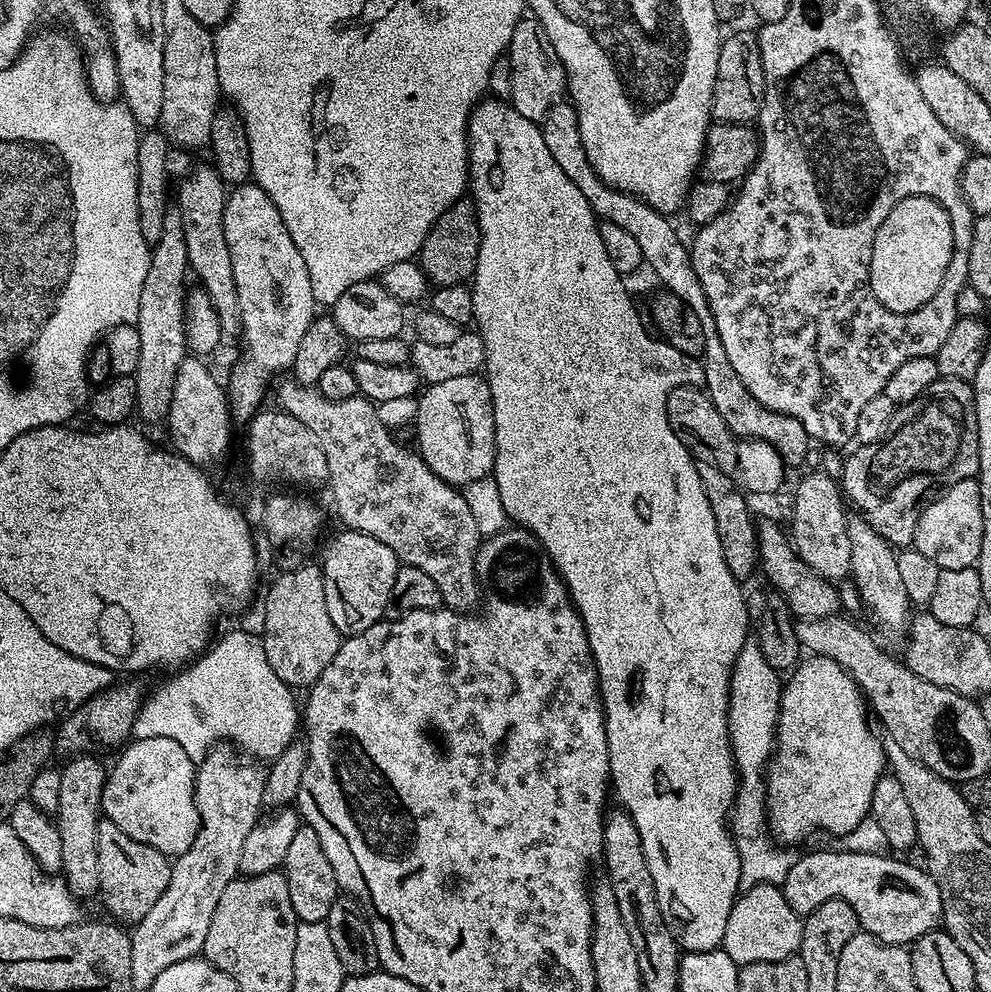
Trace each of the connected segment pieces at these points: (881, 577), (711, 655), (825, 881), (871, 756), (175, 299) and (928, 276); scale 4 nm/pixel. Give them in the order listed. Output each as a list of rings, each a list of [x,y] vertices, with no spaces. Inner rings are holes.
[[[863,518],[849,519],[848,533],[852,563],[850,580],[856,585],[863,611],[865,613],[868,611],[872,615],[871,627],[878,633],[881,641],[889,640],[890,643],[896,644],[900,640],[901,643],[905,639],[910,623],[910,611],[908,612],[910,601],[906,589],[902,587],[902,578],[896,561],[897,549],[887,544]]]
[[[481,99],[480,103],[472,109],[472,113],[468,116],[468,183],[470,185],[470,199],[476,205],[476,217],[478,218],[478,230],[480,231],[476,273],[474,273],[470,281],[472,297],[474,298],[474,314],[472,318],[475,331],[480,333],[480,337],[484,343],[483,371],[486,373],[486,379],[490,386],[490,394],[492,395],[492,405],[494,406],[494,434],[496,435],[494,479],[498,486],[498,498],[502,498],[502,506],[506,510],[509,521],[513,525],[533,532],[537,540],[540,541],[540,545],[546,549],[548,557],[552,559],[553,564],[556,566],[556,571],[559,572],[565,586],[568,588],[568,593],[572,599],[573,606],[576,608],[576,612],[584,623],[584,629],[590,642],[592,657],[596,663],[596,676],[600,680],[600,700],[604,703],[604,729],[606,730],[606,742],[608,743],[608,774],[610,784],[614,789],[614,796],[617,796],[621,800],[617,801],[622,805],[624,811],[630,814],[634,826],[638,826],[638,838],[642,838],[642,850],[646,854],[646,866],[650,866],[650,878],[654,878],[654,890],[658,898],[658,910],[662,910],[662,918],[666,922],[666,926],[672,931],[672,937],[674,937],[676,943],[680,945],[684,952],[709,952],[723,945],[724,935],[726,934],[726,918],[730,918],[730,910],[734,906],[738,893],[741,891],[740,859],[738,858],[738,850],[732,840],[732,833],[730,831],[730,813],[732,811],[732,803],[736,801],[738,777],[736,775],[736,763],[732,757],[732,743],[728,737],[728,695],[730,694],[730,678],[734,670],[734,662],[738,658],[738,650],[742,650],[742,646],[749,640],[750,632],[748,632],[748,604],[744,601],[743,590],[740,589],[741,581],[734,574],[730,574],[730,566],[726,566],[726,554],[722,554],[722,542],[718,534],[718,526],[714,526],[714,510],[710,510],[710,502],[706,502],[706,490],[702,490],[702,482],[698,478],[696,461],[688,453],[686,446],[682,446],[678,434],[674,434],[674,430],[670,426],[670,418],[666,414],[666,398],[675,390],[672,384],[680,386],[686,386],[687,384],[693,386],[703,385],[704,366],[697,357],[687,356],[681,351],[676,350],[674,346],[668,344],[663,338],[657,338],[655,335],[652,337],[644,329],[644,320],[640,317],[640,312],[636,309],[636,304],[632,301],[632,296],[628,293],[627,286],[624,285],[625,277],[618,270],[614,270],[614,262],[610,262],[610,258],[606,254],[606,246],[602,243],[598,217],[592,212],[590,202],[586,202],[586,198],[582,198],[578,186],[574,186],[574,182],[570,182],[570,178],[566,178],[566,174],[562,174],[562,169],[558,167],[558,162],[554,162],[550,150],[546,147],[546,138],[544,137],[541,125],[537,121],[530,118],[522,118],[522,114],[518,114],[518,110],[514,110],[511,103],[505,102],[503,99]]]
[[[812,852],[809,856],[793,859],[790,874],[786,874],[783,882],[786,902],[800,917],[809,916],[822,902],[844,900],[854,910],[860,928],[877,936],[883,944],[898,944],[911,946],[922,934],[937,931],[941,927],[944,911],[942,910],[942,894],[936,885],[936,879],[923,867],[915,868],[907,864],[907,859],[897,858],[895,855],[880,852]]]
[[[815,654],[809,655],[807,658],[801,659],[799,663],[797,663],[794,671],[791,673],[792,681],[785,683],[783,685],[782,691],[780,693],[780,718],[776,726],[776,747],[772,753],[772,759],[768,761],[766,765],[766,811],[768,814],[768,830],[772,833],[773,837],[781,845],[784,846],[793,846],[792,844],[800,844],[803,842],[807,836],[812,836],[816,831],[821,828],[824,832],[829,832],[832,836],[837,836],[837,838],[843,838],[848,835],[849,832],[855,830],[856,827],[862,823],[862,821],[869,819],[870,813],[872,811],[872,799],[874,798],[874,786],[878,786],[878,782],[880,781],[880,777],[885,775],[886,772],[886,761],[884,758],[884,746],[881,740],[881,737],[876,737],[874,733],[868,729],[868,716],[870,720],[870,712],[866,707],[866,701],[864,699],[864,695],[860,693],[860,687],[856,685],[854,682],[854,678],[850,676],[847,670],[845,670],[842,666],[838,666],[838,662],[834,662],[830,658],[826,658],[825,656],[817,656]]]
[[[169,207],[166,222],[162,226],[162,238],[151,245],[150,270],[146,270],[146,283],[142,285],[142,294],[138,298],[138,318],[135,328],[138,330],[140,354],[138,366],[135,370],[138,398],[136,399],[136,412],[144,420],[167,421],[170,402],[174,394],[174,382],[178,378],[178,366],[188,352],[188,339],[184,333],[184,306],[186,303],[186,287],[184,279],[189,279],[190,269],[188,255],[186,254],[186,238],[182,230],[182,214],[179,207]]]
[[[906,197],[896,203],[878,228],[871,251],[870,284],[874,296],[891,313],[912,313],[936,294],[954,252],[948,214],[928,197]]]

